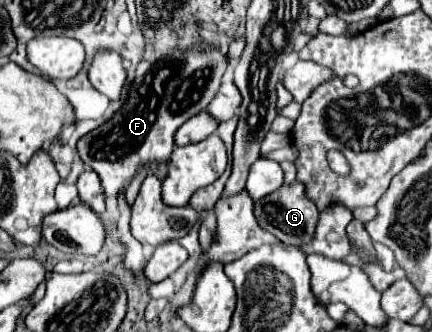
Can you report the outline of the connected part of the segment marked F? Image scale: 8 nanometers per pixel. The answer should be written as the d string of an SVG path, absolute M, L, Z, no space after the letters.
M198 42L186 52L174 52L158 60L144 76L134 78L122 108L108 122L78 140L78 156L100 176L106 196L116 198L140 166L170 158L176 130L188 118L206 110L218 92L226 68L228 58L224 54L208 42Z

